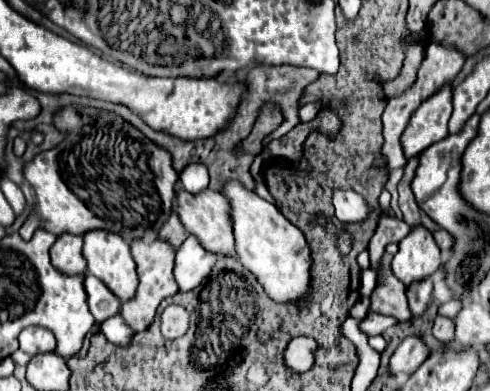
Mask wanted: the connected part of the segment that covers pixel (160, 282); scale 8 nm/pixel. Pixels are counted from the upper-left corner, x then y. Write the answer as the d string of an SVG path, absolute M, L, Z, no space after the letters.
M132 241L130 249L132 249L132 257L134 257L136 265L138 265L140 285L138 285L136 297L124 305L124 319L136 331L144 331L144 329L148 329L152 325L160 301L166 299L166 297L172 297L174 293L178 293L178 287L176 287L176 281L174 281L174 275L172 275L174 255L176 253L166 241L154 241L154 243Z

